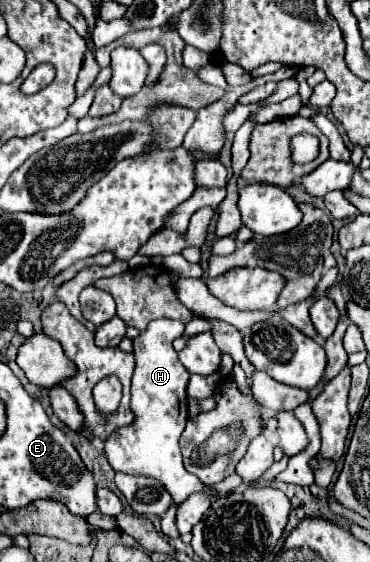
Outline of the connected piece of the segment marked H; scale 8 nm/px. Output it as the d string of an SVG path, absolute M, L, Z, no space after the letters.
M155 319L147 325L139 337L133 339L135 347L135 373L131 383L131 411L135 413L135 421L127 427L117 429L105 441L105 455L111 463L113 471L121 471L127 475L145 475L155 477L165 491L179 505L193 493L217 495L217 491L203 485L195 475L185 471L179 451L179 437L189 419L187 407L187 383L189 373L177 359L177 351L173 349L173 341L183 335L185 323L173 319Z

